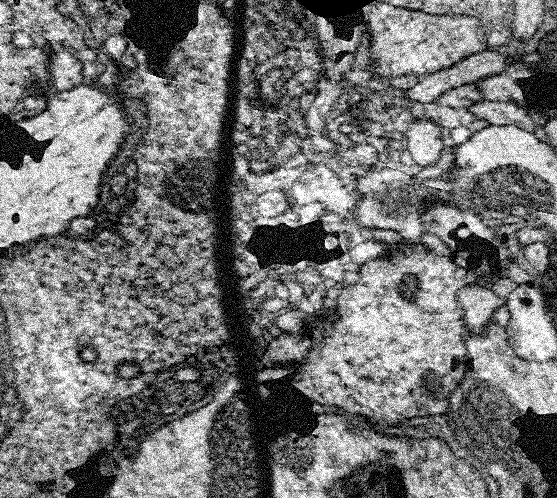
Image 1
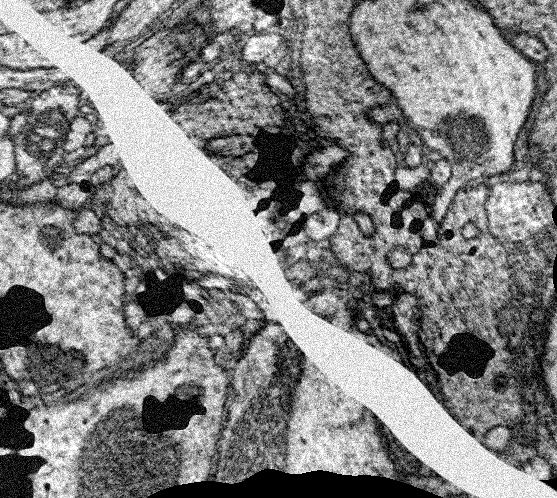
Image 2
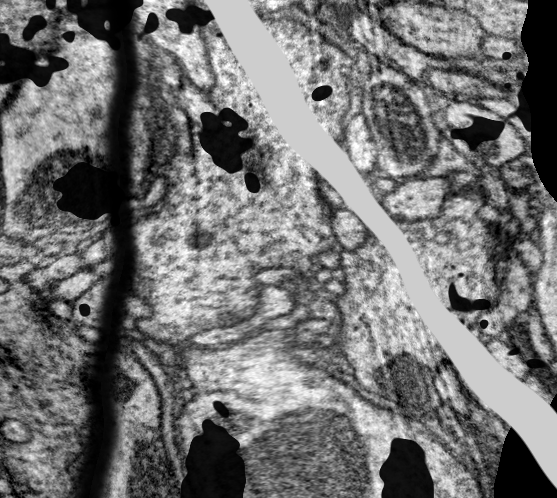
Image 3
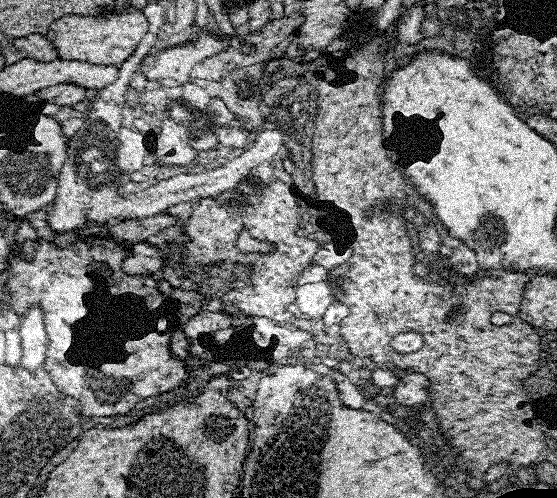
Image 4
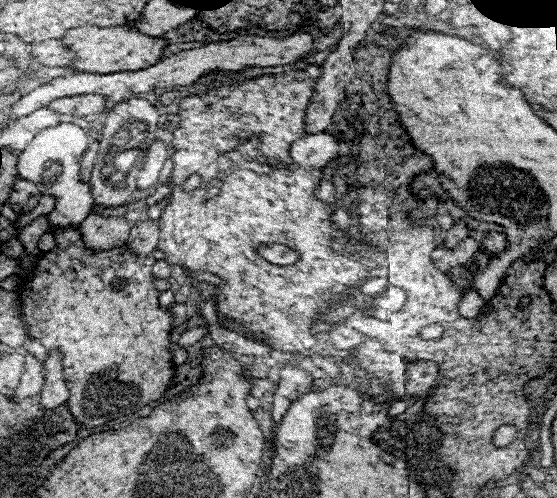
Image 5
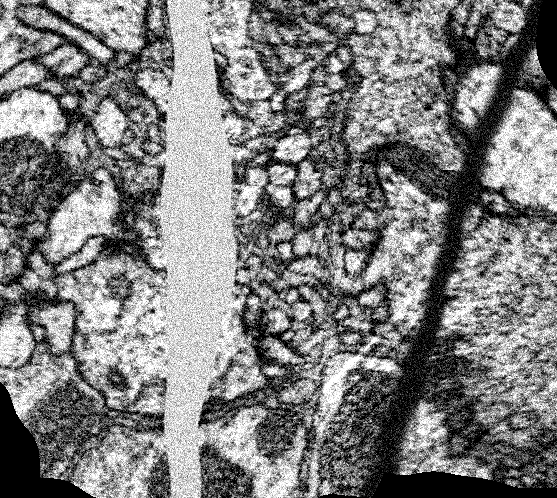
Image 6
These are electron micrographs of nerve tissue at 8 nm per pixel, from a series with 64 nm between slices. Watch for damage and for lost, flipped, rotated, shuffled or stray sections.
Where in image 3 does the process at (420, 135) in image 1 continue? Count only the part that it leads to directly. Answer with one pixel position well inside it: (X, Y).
(361, 152)

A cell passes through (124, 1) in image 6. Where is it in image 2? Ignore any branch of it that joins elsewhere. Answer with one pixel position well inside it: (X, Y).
(73, 27)

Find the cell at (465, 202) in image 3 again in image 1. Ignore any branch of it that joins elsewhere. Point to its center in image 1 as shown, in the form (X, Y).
(396, 353)

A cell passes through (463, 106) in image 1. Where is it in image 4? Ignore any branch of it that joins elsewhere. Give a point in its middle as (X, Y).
(67, 95)

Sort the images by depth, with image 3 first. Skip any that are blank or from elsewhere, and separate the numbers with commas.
3, 5, 2, 4, 6, 1

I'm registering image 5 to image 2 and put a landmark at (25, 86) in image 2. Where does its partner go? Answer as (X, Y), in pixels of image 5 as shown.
(108, 91)

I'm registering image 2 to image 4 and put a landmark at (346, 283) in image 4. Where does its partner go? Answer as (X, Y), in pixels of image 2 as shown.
(335, 189)

